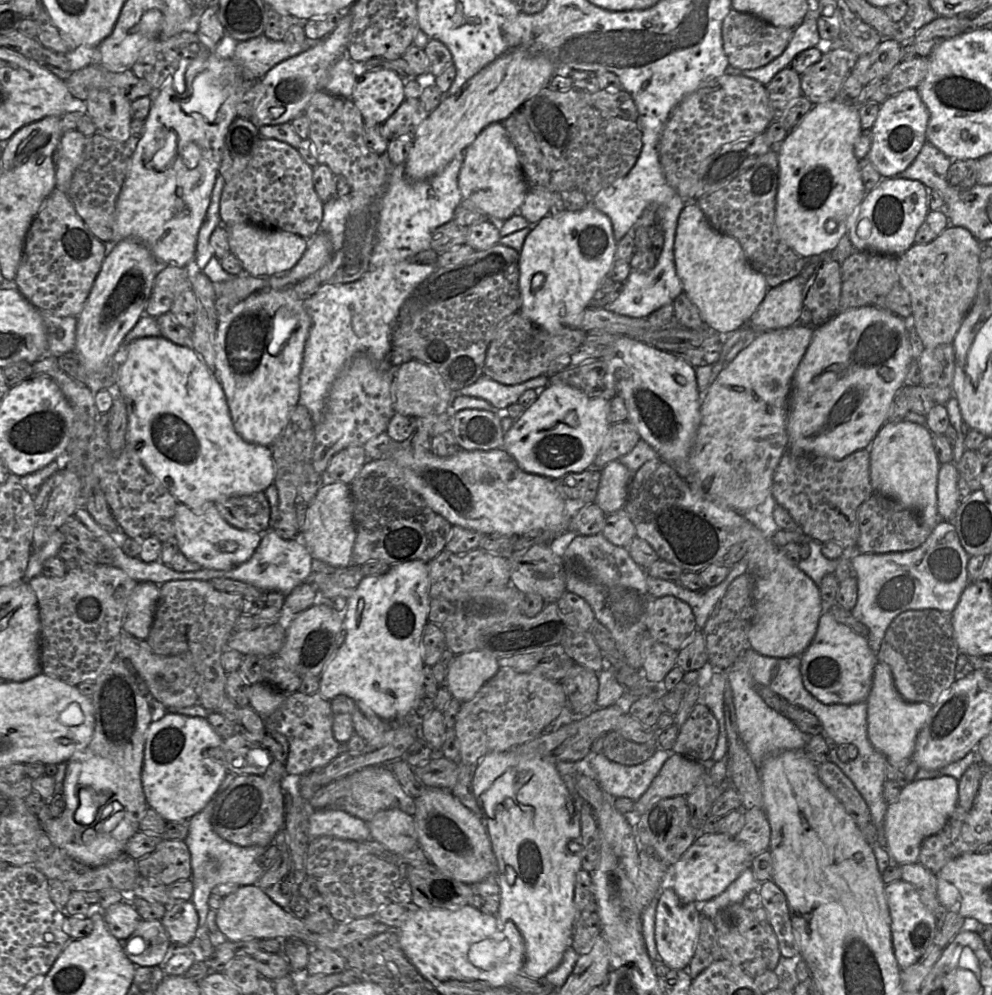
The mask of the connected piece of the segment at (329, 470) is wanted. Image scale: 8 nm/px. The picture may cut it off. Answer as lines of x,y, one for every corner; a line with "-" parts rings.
350,446
336,453
329,461
325,473
333,482
349,484
367,462
363,446

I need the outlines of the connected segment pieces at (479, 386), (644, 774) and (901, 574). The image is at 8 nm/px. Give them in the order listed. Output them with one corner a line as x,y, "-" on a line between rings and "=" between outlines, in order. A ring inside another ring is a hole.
482,375
473,384
466,386
454,395
469,396
489,402
496,410
506,411
507,407
516,403
520,396
530,389
544,389
549,377
540,375
516,385
505,385
=
659,748
645,762
627,766
610,761
601,752
591,759
591,768
595,780
606,793
614,798
625,797
636,802
648,790
672,754
672,750
=
939,520
925,542
913,550
883,554
855,551
852,551
851,564
854,569
854,576
857,578
858,597
852,614
868,628
869,646
876,654
880,649
887,628
895,617
907,610
928,608
952,613
962,592
970,582
967,571
970,556
962,547
956,527
951,521

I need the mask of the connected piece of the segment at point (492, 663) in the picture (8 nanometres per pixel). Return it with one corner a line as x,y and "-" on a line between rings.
476,650
455,655
448,666
444,685
454,699
471,700
500,669
498,659
489,651

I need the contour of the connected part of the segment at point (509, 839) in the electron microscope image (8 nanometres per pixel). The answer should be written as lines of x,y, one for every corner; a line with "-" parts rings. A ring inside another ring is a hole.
512,751
488,753
473,768
472,785
476,801
482,811
481,819
487,830
498,865
500,906
496,916
498,916
501,923
505,923
506,921
513,922
523,937
525,943
525,961
522,973
533,979
545,978
548,973
552,972
559,966
564,952
572,944
575,918
575,881
576,874
581,869
580,813
574,806
573,799
557,771
556,764
539,757
520,755

